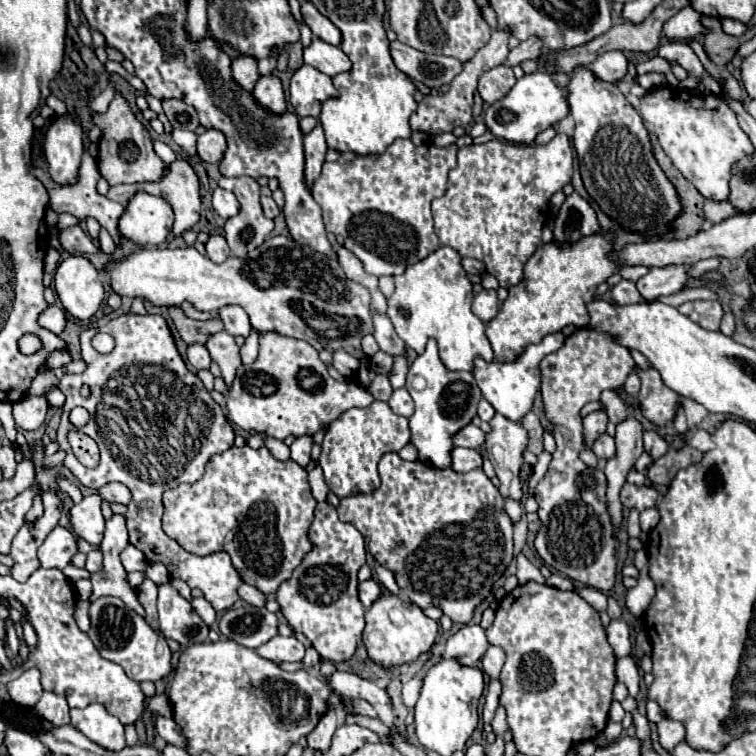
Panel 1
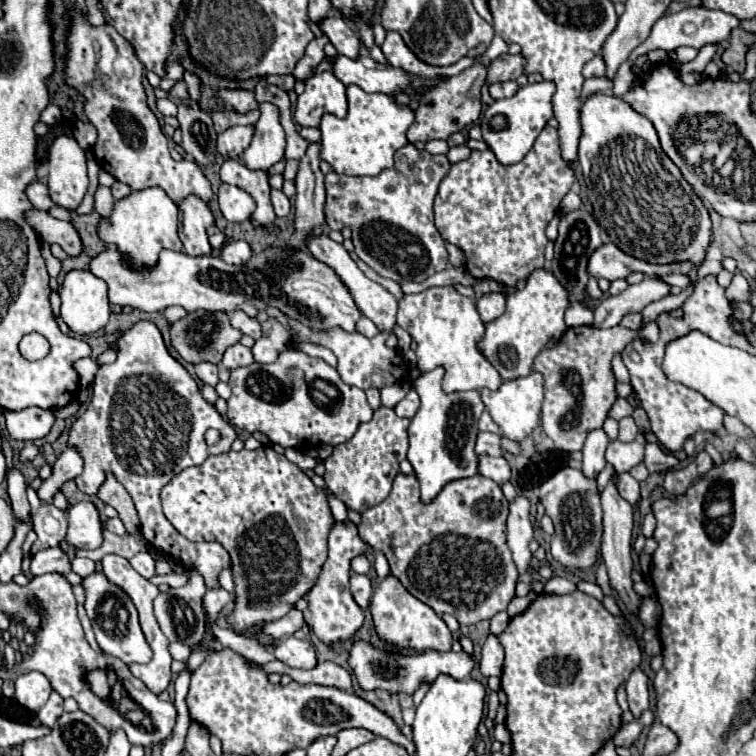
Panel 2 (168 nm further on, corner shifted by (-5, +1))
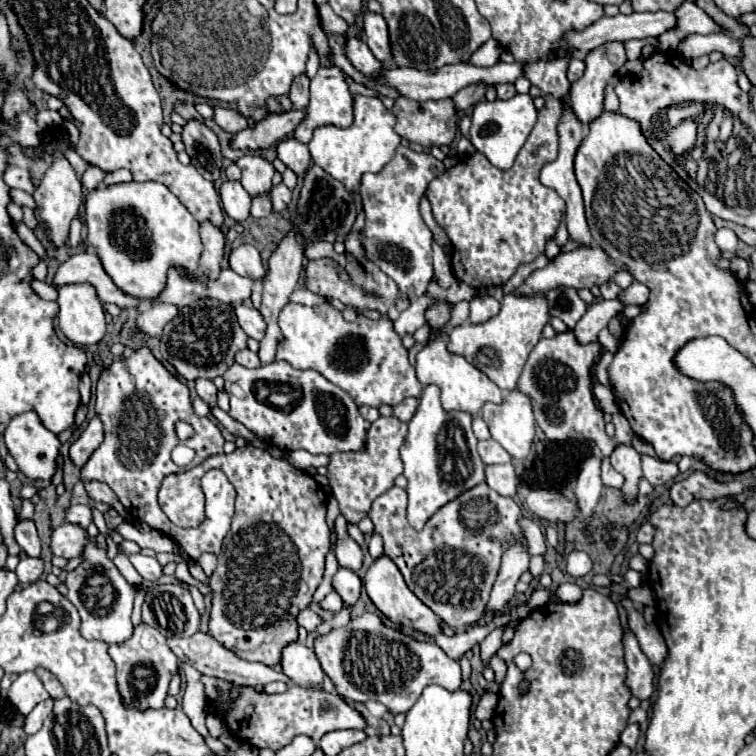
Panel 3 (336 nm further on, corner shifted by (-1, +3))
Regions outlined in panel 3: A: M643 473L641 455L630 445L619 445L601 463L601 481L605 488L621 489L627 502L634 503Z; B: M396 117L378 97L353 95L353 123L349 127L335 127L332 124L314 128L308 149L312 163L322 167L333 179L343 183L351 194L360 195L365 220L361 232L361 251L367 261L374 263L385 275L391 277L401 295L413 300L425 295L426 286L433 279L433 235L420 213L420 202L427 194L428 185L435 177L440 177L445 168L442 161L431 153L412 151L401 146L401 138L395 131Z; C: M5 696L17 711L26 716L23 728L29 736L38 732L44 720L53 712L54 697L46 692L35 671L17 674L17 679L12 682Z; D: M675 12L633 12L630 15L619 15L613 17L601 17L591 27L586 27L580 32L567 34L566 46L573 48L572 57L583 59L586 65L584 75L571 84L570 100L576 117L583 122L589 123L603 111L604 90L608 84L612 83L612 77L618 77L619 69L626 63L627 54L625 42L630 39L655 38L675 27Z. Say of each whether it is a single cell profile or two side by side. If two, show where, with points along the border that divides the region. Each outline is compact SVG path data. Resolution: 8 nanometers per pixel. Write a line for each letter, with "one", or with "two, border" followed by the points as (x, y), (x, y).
A: two, border (609, 457), (608, 462), (623, 476), (624, 481), (621, 488)
B: two, border (400, 146), (379, 171), (366, 172), (360, 178), (357, 191)
C: two, border (50, 697), (42, 700), (26, 716)
D: two, border (624, 42), (621, 40), (603, 42), (592, 48), (583, 60)

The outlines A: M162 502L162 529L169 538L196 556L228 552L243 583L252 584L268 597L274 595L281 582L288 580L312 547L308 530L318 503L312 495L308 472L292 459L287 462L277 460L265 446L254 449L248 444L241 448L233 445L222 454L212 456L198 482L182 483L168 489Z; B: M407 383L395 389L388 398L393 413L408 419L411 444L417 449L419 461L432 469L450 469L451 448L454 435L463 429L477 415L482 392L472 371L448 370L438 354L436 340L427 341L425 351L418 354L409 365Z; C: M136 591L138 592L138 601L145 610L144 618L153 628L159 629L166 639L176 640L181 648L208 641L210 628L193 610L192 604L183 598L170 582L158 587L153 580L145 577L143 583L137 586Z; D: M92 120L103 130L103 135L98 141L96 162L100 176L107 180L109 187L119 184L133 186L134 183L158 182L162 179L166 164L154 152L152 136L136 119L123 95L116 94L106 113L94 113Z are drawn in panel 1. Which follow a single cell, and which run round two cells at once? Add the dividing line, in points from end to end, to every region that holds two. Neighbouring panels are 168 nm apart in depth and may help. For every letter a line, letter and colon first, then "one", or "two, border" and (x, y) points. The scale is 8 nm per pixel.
A: one
B: two, border (403, 387), (413, 402), (412, 412), (408, 418)
C: two, border (158, 587), (155, 599), (158, 628)
D: one

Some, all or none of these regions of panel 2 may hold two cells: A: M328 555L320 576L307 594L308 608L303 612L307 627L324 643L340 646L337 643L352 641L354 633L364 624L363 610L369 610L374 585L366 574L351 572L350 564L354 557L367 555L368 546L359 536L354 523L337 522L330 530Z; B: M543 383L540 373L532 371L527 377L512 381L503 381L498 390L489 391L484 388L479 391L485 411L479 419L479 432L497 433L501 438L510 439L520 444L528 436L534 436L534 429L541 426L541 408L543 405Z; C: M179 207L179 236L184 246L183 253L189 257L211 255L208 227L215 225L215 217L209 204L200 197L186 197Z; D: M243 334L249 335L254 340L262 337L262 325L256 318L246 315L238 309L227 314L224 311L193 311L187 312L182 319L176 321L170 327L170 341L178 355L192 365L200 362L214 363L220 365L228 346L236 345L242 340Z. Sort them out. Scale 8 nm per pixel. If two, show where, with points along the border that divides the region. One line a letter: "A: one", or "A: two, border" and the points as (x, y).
A: two, border (351, 572), (348, 580), (349, 593), (362, 610)
B: two, border (485, 409), (498, 427), (499, 433)
C: one
D: two, border (229, 314), (230, 323), (242, 334)

